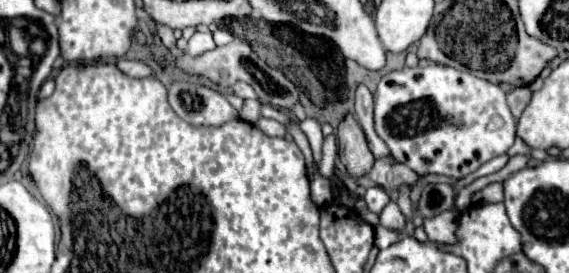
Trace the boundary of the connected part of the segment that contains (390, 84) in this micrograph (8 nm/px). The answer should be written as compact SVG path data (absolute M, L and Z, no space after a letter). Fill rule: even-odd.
M444 65L406 67L384 75L374 95L374 121L376 133L386 141L398 163L406 163L418 175L436 173L450 179L462 179L492 157L506 153L516 137L516 121L510 113L504 91L498 85L474 77L470 71L458 71Z

